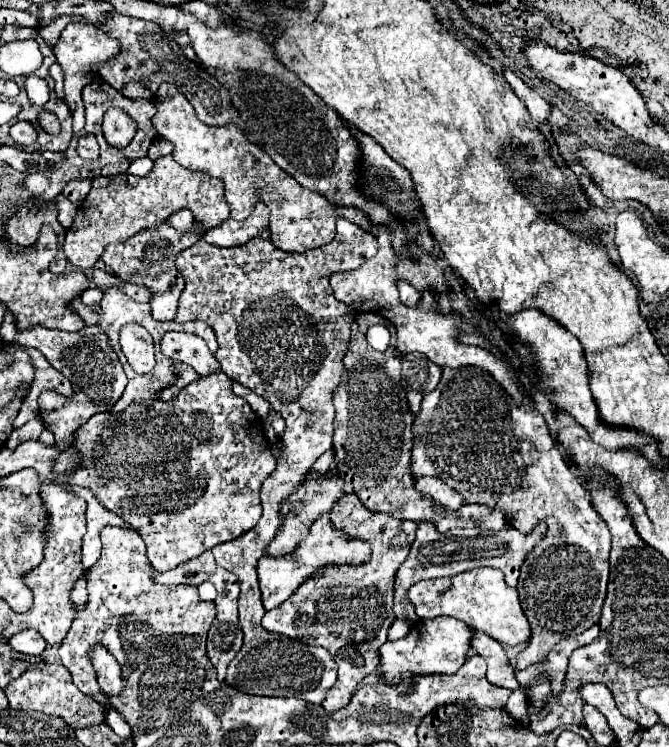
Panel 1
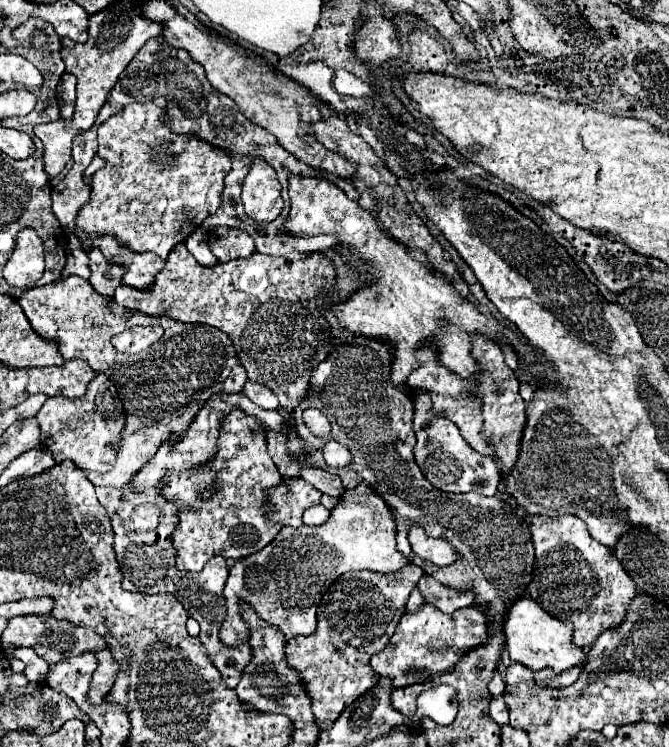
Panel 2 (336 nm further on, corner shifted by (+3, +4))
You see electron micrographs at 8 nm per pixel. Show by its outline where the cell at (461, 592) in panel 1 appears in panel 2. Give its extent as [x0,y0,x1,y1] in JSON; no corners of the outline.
[503,598,587,672]

